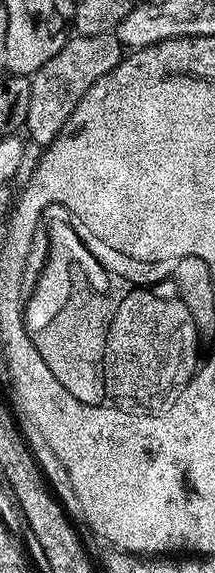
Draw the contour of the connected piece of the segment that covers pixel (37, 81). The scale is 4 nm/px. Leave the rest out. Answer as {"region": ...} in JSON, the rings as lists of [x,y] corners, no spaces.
{"region":[[[116,32],[103,35],[83,37],[73,35],[68,38],[65,46],[39,67],[31,76],[31,107],[27,111],[27,119],[23,126],[24,132],[29,132],[29,137],[38,147],[49,145],[63,131],[67,119],[71,119],[71,111],[79,107],[79,103],[87,91],[107,71],[114,69],[121,62],[123,46]]]}

